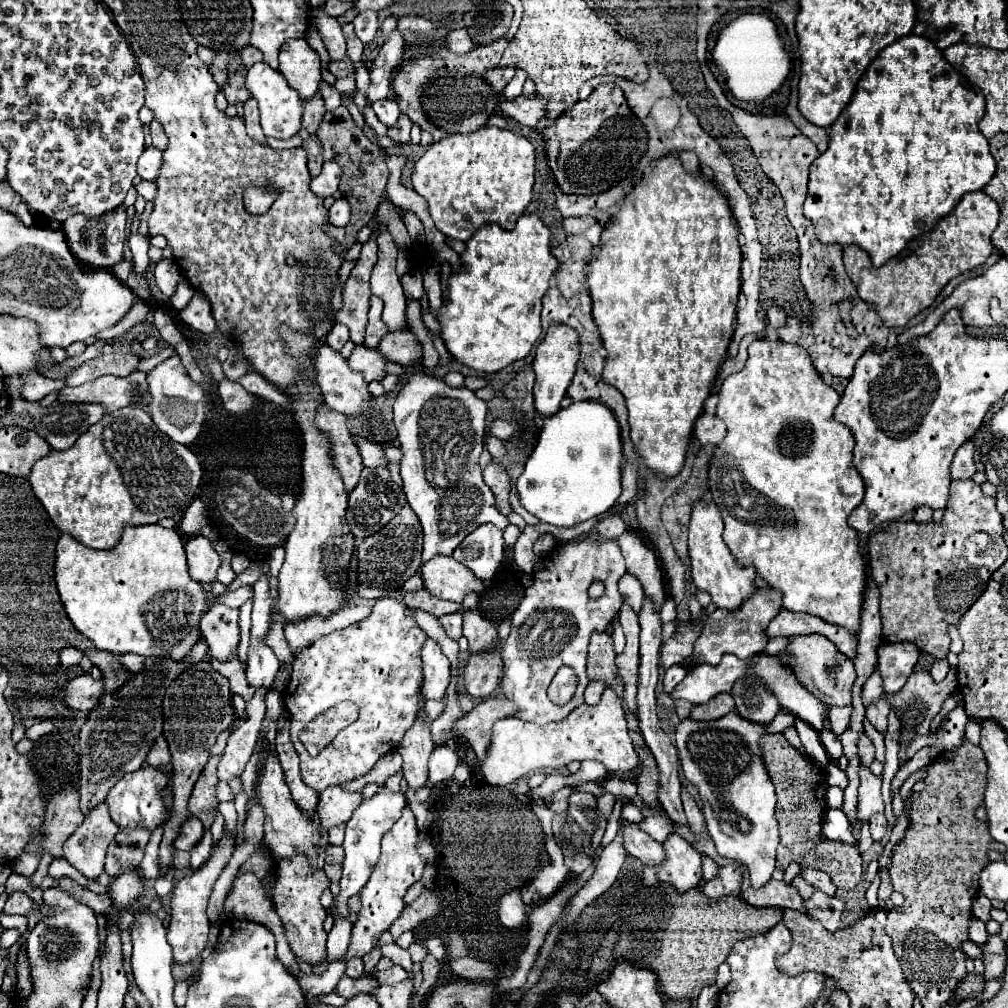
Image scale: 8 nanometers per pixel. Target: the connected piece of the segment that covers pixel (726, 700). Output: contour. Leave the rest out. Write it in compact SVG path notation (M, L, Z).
M720 693L704 705L694 705L690 711L690 719L694 721L714 721L728 715L734 709L734 701L730 693Z

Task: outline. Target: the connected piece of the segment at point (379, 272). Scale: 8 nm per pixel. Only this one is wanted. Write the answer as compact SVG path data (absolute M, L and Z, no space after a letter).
M380 223L378 263L372 271L370 289L374 295L378 295L384 301L382 321L386 323L390 333L408 329L406 297L404 297L404 289L400 285L400 277L396 275L396 255L398 255L398 247L392 241L388 229Z

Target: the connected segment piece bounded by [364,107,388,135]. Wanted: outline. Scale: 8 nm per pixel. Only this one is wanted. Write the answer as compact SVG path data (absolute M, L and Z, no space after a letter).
M366 107L364 109L364 119L366 119L366 123L378 133L378 135L386 135L386 131L388 131L388 127L376 117L376 113L370 109L370 107Z

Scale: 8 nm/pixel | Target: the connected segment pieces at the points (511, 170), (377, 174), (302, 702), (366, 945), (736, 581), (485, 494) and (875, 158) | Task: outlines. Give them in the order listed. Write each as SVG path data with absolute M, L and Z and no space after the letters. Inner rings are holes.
M488 125L472 133L452 133L436 143L430 143L428 151L416 161L412 171L414 191L428 201L436 229L460 241L468 241L482 225L488 223L498 223L508 231L514 229L518 217L526 211L532 199L534 179L536 179L534 145L520 133Z
M340 105L336 111L324 115L316 135L322 143L324 159L338 163L342 169L340 193L344 199L348 199L348 203L352 207L352 215L350 215L350 221L346 225L346 243L348 243L348 247L352 247L356 243L356 235L358 235L360 227L374 221L376 207L378 207L380 199L384 197L388 167L384 163L382 151L378 151L378 147L366 139L364 131L354 123L350 111L344 105Z
M376 599L366 619L320 637L302 649L292 665L292 679L284 689L284 707L290 717L290 739L300 755L302 779L314 791L368 773L374 763L396 749L404 731L416 717L416 699L422 687L420 647L426 633L406 615L406 605L398 599ZM340 701L358 705L358 719L340 731L336 739L316 757L310 757L298 739L300 729L316 715Z
M404 807L402 817L396 821L396 825L392 825L392 829L382 837L382 855L372 871L370 881L366 883L366 887L362 887L360 891L360 911L358 911L358 921L352 927L352 939L350 939L350 947L346 951L346 955L342 957L342 961L330 961L328 969L324 971L324 975L318 979L320 981L320 993L330 993L338 979L346 973L346 963L352 957L364 957L366 953L370 953L370 949L374 947L376 939L394 923L394 919L402 913L404 909L404 893L406 889L416 883L422 877L424 871L424 863L420 859L420 855L416 853L414 845L418 841L418 829L416 829L416 819L414 813Z
M696 501L692 507L692 519L690 519L690 533L688 533L688 551L690 551L690 567L692 567L692 579L700 591L710 593L712 603L718 609L738 611L744 601L748 601L756 593L756 571L744 569L736 563L730 549L722 541L724 523L720 517L720 511L714 501Z
M418 359L416 363L408 363L408 365L402 365L404 373L400 375L400 391L396 395L396 401L394 401L394 423L396 423L396 429L398 429L398 441L400 441L400 447L402 447L402 453L404 453L404 459L400 463L400 475L402 475L402 481L404 481L404 493L406 493L406 499L410 503L410 507L414 509L414 513L418 515L420 519L420 525L422 525L422 531L424 531L424 551L422 551L422 559L428 561L432 559L436 553L442 553L442 555L452 555L452 551L458 547L458 543L468 535L472 533L478 525L482 523L494 523L498 529L506 529L508 527L508 519L494 507L494 493L490 491L490 487L484 483L482 479L482 469L478 465L478 459L480 459L480 453L484 449L484 425L486 425L486 413L488 413L488 407L486 407L486 401L484 399L478 399L474 391L466 389L466 387L450 387L444 383L444 379L440 377L432 377L424 371L424 365L422 365L422 359Z
M908 35L880 51L862 75L852 103L830 127L828 149L810 165L804 217L812 223L820 243L858 245L870 255L874 267L882 267L890 257L900 255L914 237L930 233L964 193L982 189L996 173L988 139L978 129L984 107L980 89L972 87L930 39Z

